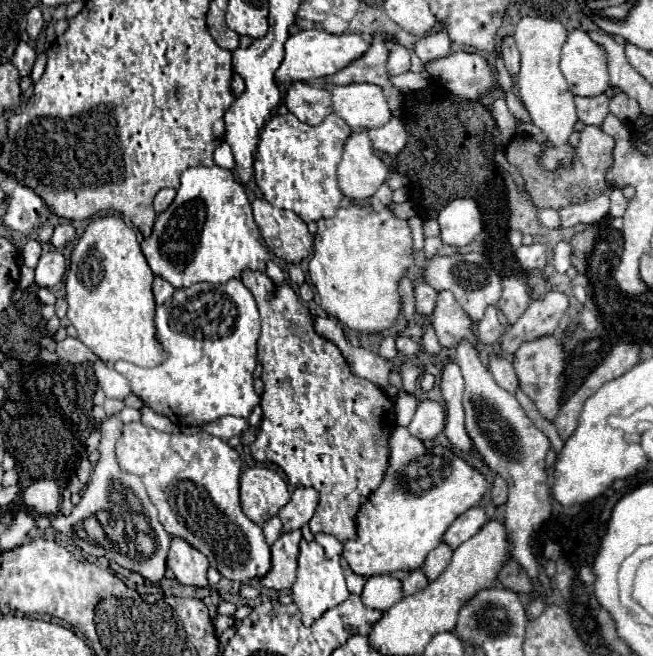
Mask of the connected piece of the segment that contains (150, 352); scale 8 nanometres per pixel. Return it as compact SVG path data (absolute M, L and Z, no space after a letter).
M107 214L97 220L91 220L77 244L71 250L71 266L67 270L65 282L65 300L67 300L67 318L77 328L77 338L101 360L125 360L137 366L157 366L165 360L165 352L155 338L155 300L151 292L153 272L145 262L141 252L137 232L123 222L121 216Z

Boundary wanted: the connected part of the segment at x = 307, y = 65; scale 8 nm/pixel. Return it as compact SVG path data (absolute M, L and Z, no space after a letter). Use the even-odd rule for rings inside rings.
M301 30L287 38L285 42L285 58L281 66L275 72L275 78L279 82L309 82L317 78L325 78L335 74L337 70L345 68L349 62L363 56L363 52L369 48L369 42L363 40L359 34L327 34L323 30Z

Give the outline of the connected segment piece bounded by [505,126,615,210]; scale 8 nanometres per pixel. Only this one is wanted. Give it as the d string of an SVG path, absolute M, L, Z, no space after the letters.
M585 126L581 130L581 138L579 138L579 144L577 144L575 154L573 154L573 164L569 168L545 170L539 164L541 146L537 142L529 140L523 134L517 134L517 136L511 138L511 144L505 150L505 158L523 176L525 190L529 192L529 196L531 196L531 200L537 208L555 208L555 210L559 210L559 208L569 206L569 204L587 202L587 198L593 198L593 196L601 194L603 188L607 188L605 172L611 166L613 146L615 146L615 140L609 134L605 134L599 126Z

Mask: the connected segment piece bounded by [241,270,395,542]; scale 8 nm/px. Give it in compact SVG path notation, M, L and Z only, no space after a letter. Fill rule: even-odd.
M247 270L247 272L243 274L241 280L243 280L243 284L253 292L253 296L255 296L255 300L257 300L257 306L259 306L259 312L261 312L261 336L259 336L257 348L259 348L259 362L263 364L261 380L265 382L265 392L263 392L263 396L261 396L263 420L261 420L261 426L259 426L259 430L257 430L255 442L251 444L251 454L253 454L253 458L255 458L257 462L263 462L263 464L265 464L265 462L277 464L277 466L285 472L285 476L287 476L287 480L289 480L291 486L311 486L311 488L315 488L315 490L321 494L321 500L319 500L319 506L317 506L317 510L315 510L315 516L313 516L311 522L309 522L313 534L325 532L325 534L335 536L335 538L341 540L341 542L345 542L345 540L349 540L349 538L355 538L355 514L357 514L357 510L361 508L361 504L369 498L369 494L371 494L373 490L379 488L379 484L381 484L381 480L383 480L383 474L385 474L385 468L387 468L387 462L389 462L389 446L387 446L387 442L389 442L391 430L393 430L393 426L395 426L393 402L391 402L389 396L387 396L381 388L377 388L373 382L369 382L369 380L365 380L365 378L353 376L351 370L349 370L349 366L347 366L347 362L345 362L345 358L343 358L343 354L339 352L339 348L337 348L333 342L329 342L329 340L317 336L317 332L315 332L315 328L313 328L313 316L311 316L311 312L299 302L297 294L291 290L289 284L275 286L275 284L271 282L271 278L269 278L265 272L251 272L251 270Z

